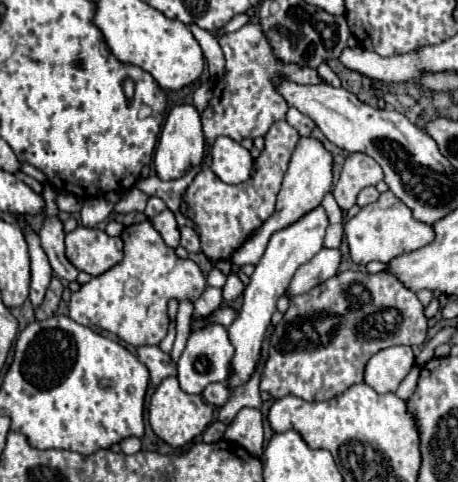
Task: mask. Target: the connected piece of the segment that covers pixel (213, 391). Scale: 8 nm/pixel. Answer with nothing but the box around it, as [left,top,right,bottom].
[202,384,232,406]

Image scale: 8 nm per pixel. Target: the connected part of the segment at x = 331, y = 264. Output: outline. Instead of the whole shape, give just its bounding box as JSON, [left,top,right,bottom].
[286,248,340,298]

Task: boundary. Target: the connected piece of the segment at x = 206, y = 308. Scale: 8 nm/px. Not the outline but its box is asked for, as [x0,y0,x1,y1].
[192,286,224,328]

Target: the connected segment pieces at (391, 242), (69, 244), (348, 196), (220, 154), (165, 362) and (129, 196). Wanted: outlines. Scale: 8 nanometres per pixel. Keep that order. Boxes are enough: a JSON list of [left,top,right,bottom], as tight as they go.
[[344,190,434,264],[66,226,122,276],[332,152,384,210],[212,136,252,184],[138,346,176,386],[114,188,148,214]]

